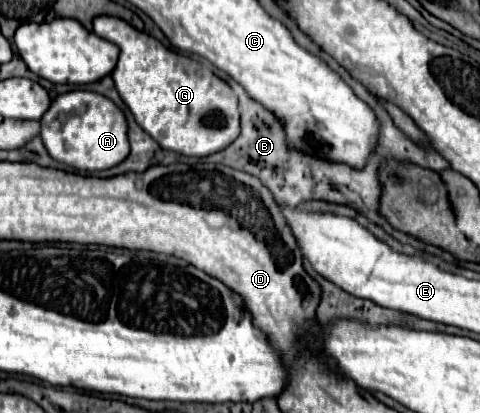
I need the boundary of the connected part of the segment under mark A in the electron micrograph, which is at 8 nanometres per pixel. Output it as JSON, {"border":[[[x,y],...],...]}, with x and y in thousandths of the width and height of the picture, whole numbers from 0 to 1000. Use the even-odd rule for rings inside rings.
{"border":[[[146,220],[121,230],[88,283],[83,332],[100,370],[163,414],[213,414],[246,400],[271,370],[267,298],[258,274],[217,230],[192,220]]]}

